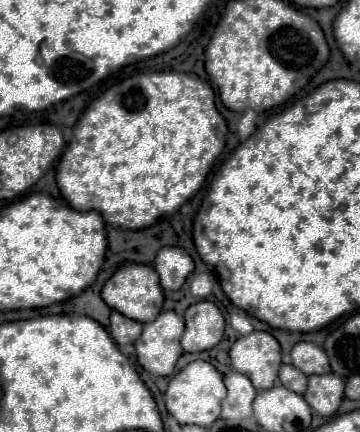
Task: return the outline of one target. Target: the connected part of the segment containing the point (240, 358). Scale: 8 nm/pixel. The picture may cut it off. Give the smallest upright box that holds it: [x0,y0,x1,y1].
[230,331,282,391]

